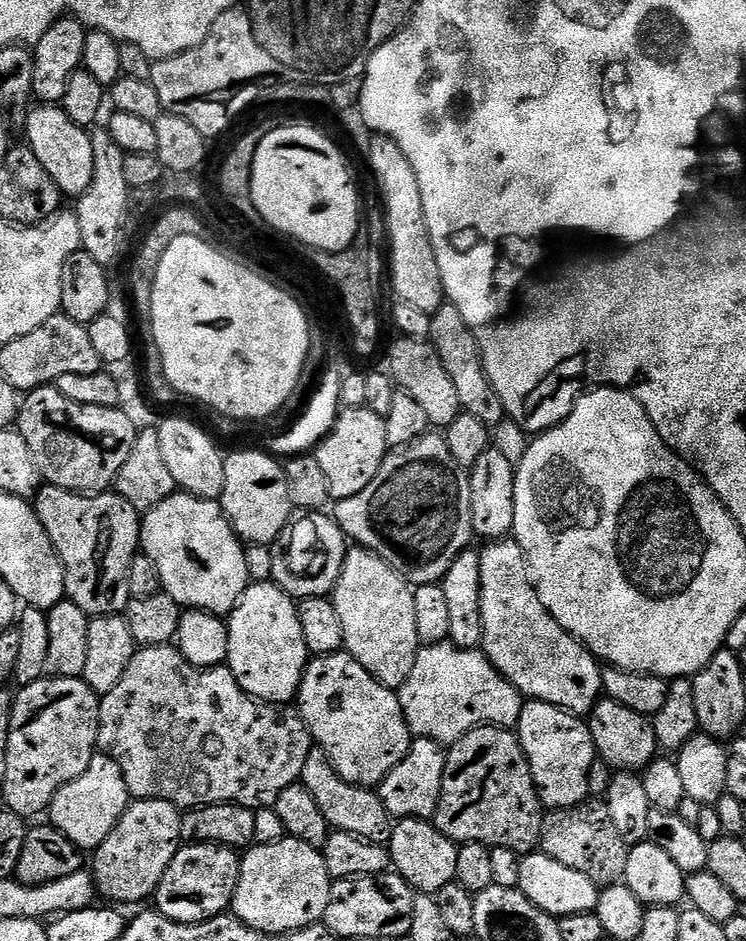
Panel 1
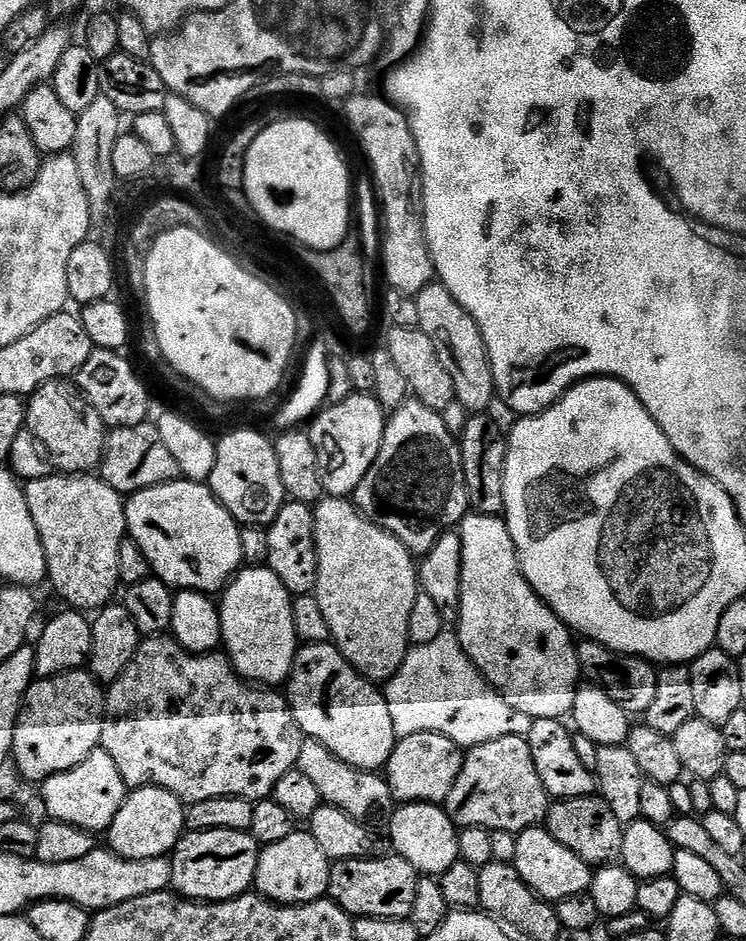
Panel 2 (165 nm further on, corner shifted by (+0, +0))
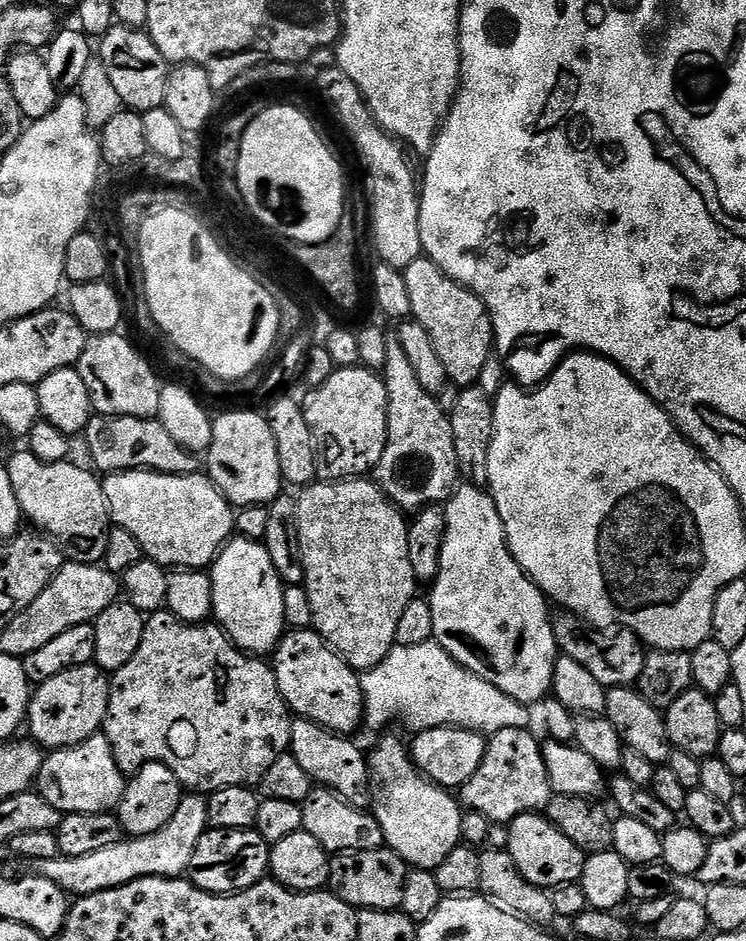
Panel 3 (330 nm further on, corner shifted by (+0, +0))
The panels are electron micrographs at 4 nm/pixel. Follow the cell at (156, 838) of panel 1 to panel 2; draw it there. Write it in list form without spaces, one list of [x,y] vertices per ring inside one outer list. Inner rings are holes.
[[[165,788],[129,791],[123,806],[108,827],[107,847],[123,860],[158,860],[167,857],[186,831],[186,806]]]

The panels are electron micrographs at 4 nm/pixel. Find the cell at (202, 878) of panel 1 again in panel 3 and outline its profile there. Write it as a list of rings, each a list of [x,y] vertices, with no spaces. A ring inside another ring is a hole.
[[[209,827],[194,850],[194,858],[190,858],[190,866],[186,876],[194,886],[198,886],[207,892],[213,892],[215,896],[231,896],[234,892],[241,892],[250,886],[254,886],[258,881],[265,879],[269,872],[270,845],[264,841],[262,834],[258,834],[251,828],[246,830],[222,830],[221,828]]]

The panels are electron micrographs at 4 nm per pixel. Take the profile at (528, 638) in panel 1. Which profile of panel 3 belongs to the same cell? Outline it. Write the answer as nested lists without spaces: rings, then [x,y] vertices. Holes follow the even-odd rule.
[[[467,482],[461,483],[459,487],[453,491],[443,505],[446,514],[446,534],[442,542],[442,562],[438,570],[438,578],[430,586],[432,596],[427,597],[430,610],[434,614],[434,639],[436,643],[443,646],[456,661],[466,670],[470,670],[474,674],[478,674],[478,678],[486,678],[486,682],[490,682],[494,686],[498,686],[498,690],[502,690],[510,698],[514,698],[518,702],[533,706],[538,701],[547,697],[552,690],[552,679],[554,678],[554,666],[558,659],[558,649],[556,647],[556,639],[554,638],[554,630],[552,629],[553,613],[548,612],[550,609],[549,601],[546,599],[540,587],[532,581],[525,572],[520,569],[518,562],[512,556],[512,551],[508,548],[506,542],[506,530],[502,526],[502,518],[498,514],[498,506],[494,502],[492,493],[478,488],[474,484]]]

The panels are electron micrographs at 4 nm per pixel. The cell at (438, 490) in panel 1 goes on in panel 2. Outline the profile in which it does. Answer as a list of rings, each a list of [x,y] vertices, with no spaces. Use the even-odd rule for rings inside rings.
[[[414,398],[405,400],[404,405],[387,417],[382,438],[382,450],[374,458],[374,466],[356,487],[354,503],[359,512],[382,530],[394,534],[398,542],[407,546],[413,554],[429,552],[444,532],[451,532],[465,516],[469,515],[466,478],[462,470],[462,454],[457,437],[446,430],[441,413],[422,406]]]

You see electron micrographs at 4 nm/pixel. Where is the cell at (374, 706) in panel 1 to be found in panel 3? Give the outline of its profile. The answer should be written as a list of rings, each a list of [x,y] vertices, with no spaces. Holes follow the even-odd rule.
[[[292,630],[280,639],[280,645],[274,653],[274,667],[276,669],[276,681],[282,698],[288,704],[289,709],[297,717],[313,720],[331,732],[352,734],[356,727],[364,724],[364,695],[360,685],[360,676],[355,668],[351,668],[341,656],[320,637],[315,630]]]

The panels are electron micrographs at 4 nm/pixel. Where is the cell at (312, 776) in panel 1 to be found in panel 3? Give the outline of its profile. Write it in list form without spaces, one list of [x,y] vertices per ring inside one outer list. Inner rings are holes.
[[[296,718],[292,721],[292,747],[290,754],[298,758],[302,770],[310,774],[313,785],[337,792],[358,808],[367,809],[370,804],[372,783],[368,773],[368,756],[347,735],[331,732],[313,720]]]

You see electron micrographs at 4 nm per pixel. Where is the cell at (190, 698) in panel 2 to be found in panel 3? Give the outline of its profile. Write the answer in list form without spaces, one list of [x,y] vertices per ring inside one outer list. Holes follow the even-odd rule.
[[[161,610],[151,613],[145,619],[142,642],[138,645],[138,651],[134,653],[134,658],[130,658],[130,662],[126,662],[126,666],[111,673],[108,685],[108,709],[102,735],[110,742],[114,762],[118,762],[121,772],[135,774],[139,768],[147,764],[165,764],[170,766],[170,770],[174,770],[174,774],[180,779],[180,783],[185,789],[195,790],[200,794],[211,794],[230,786],[252,788],[259,785],[266,770],[270,770],[270,766],[274,766],[274,762],[278,762],[278,758],[291,749],[293,719],[293,713],[278,690],[276,669],[267,659],[244,652],[224,633],[223,628],[215,623],[187,624],[179,620],[173,612]]]

